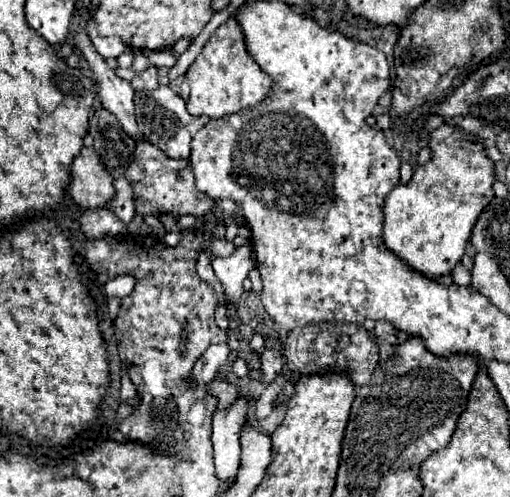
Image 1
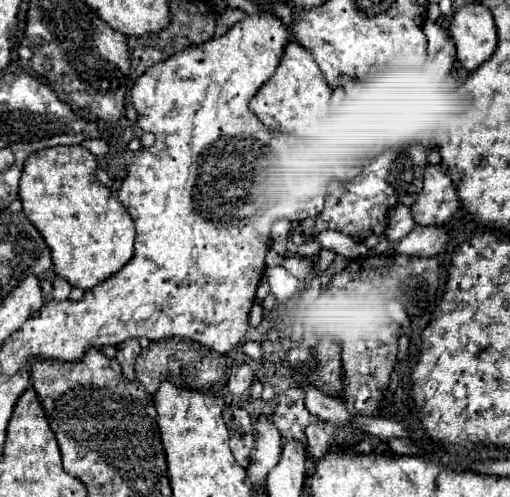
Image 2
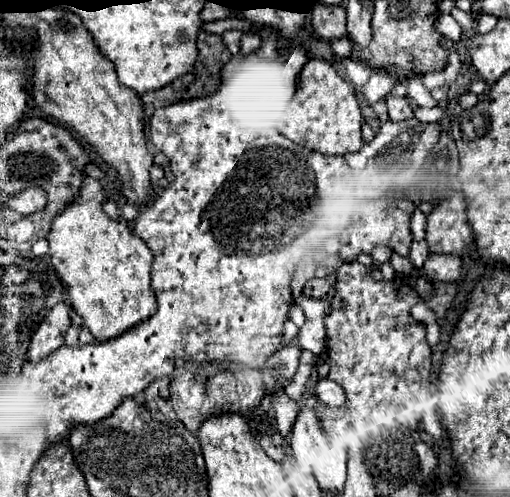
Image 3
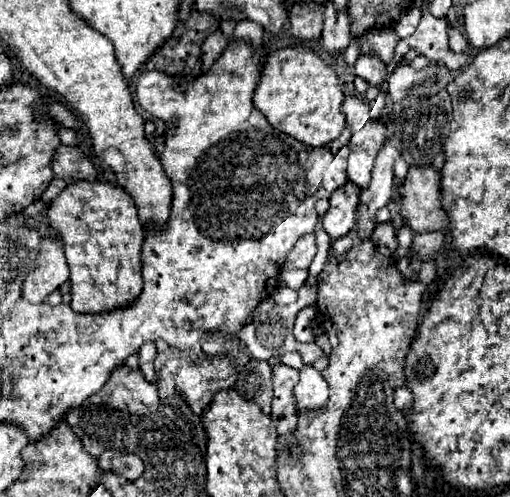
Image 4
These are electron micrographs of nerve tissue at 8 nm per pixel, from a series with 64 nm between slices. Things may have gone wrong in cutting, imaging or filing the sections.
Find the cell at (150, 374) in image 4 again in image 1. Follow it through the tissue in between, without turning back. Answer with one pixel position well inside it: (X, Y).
(385, 335)

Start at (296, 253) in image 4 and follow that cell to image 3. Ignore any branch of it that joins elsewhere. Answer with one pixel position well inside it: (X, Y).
(318, 287)

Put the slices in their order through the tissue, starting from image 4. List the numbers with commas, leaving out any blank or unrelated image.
4, 3, 1, 2

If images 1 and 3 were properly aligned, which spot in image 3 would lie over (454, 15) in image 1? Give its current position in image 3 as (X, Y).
(87, 71)

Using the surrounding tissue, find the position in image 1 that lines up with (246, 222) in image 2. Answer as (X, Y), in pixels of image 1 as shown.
(270, 200)

